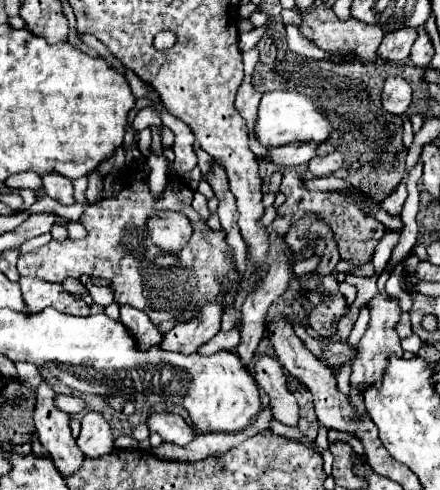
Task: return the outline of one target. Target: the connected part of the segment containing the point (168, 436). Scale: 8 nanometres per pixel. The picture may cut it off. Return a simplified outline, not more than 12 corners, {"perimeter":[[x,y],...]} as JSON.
{"perimeter":[[152,414],[146,424],[170,444],[186,446],[196,438],[180,414]]}

